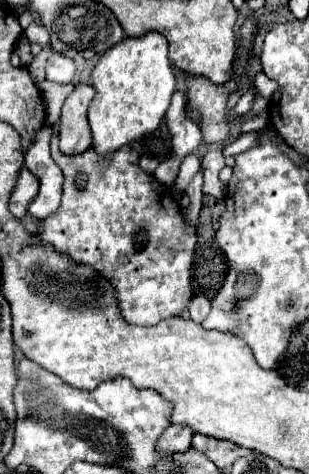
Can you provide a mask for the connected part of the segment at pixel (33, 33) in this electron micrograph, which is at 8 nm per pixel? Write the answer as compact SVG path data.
M32 22L32 24L26 28L26 32L24 32L24 34L28 36L28 40L30 40L32 44L40 44L40 46L50 44L50 34L46 32L46 28L44 28L42 24Z

